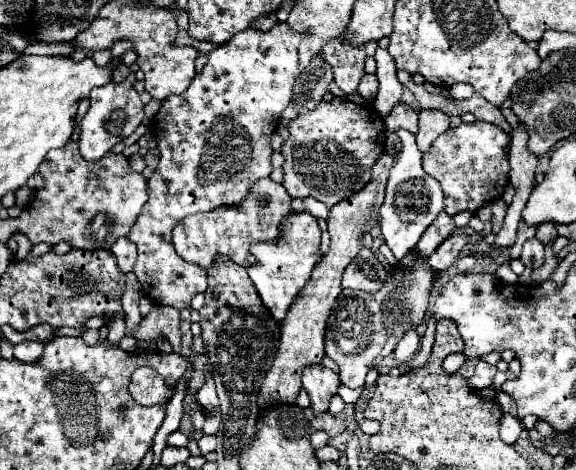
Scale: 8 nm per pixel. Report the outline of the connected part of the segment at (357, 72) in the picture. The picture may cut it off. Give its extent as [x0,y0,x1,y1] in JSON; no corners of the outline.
[321,39,365,95]

